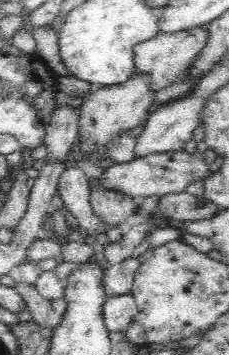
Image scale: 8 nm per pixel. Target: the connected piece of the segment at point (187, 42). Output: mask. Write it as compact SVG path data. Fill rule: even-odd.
M205 27L193 28L174 34L158 34L143 43L137 44L133 51L133 75L143 74L151 78L149 90L152 94L165 89L167 85L175 83L187 69L191 59L199 53L207 41Z

